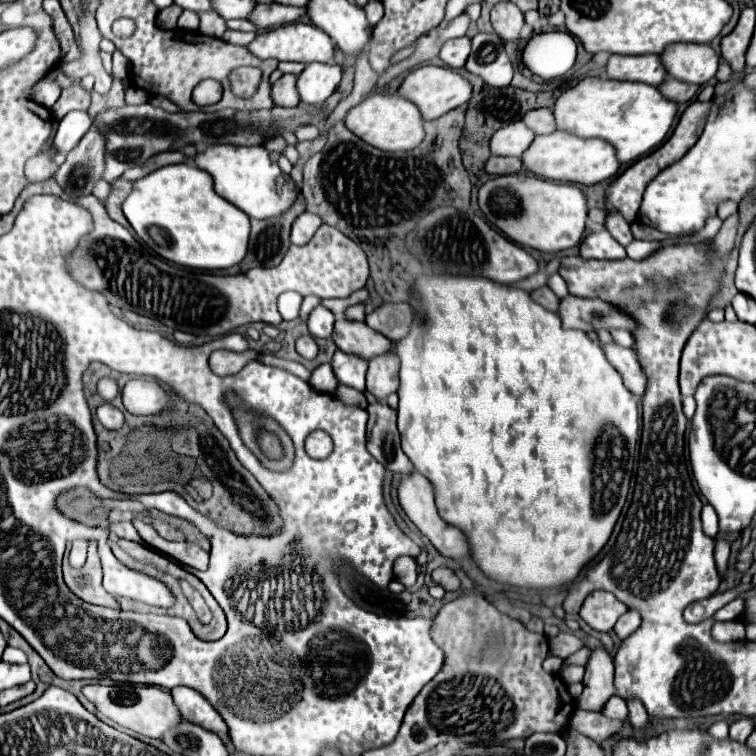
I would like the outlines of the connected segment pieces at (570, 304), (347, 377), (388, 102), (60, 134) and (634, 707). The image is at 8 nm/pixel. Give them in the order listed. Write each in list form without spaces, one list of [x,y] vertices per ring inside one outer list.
[[[567,296],[561,300],[559,316],[565,328],[577,328],[583,332],[601,330],[601,328],[605,330],[621,328],[627,332],[637,330],[637,322],[629,314],[623,314],[623,310],[601,298]]]
[[[341,350],[333,356],[333,372],[339,380],[339,384],[351,386],[359,392],[365,392],[365,374],[367,374],[367,362],[355,354],[345,354]]]
[[[371,94],[361,104],[351,108],[351,112],[345,118],[347,128],[357,134],[367,144],[385,150],[385,152],[397,152],[397,150],[413,150],[417,148],[425,138],[425,120],[419,112],[419,108],[409,102],[407,98],[399,94]]]
[[[69,112],[57,128],[57,134],[53,138],[53,148],[57,152],[69,154],[71,148],[75,148],[79,144],[79,140],[85,136],[85,132],[91,128],[91,118],[87,112]]]
[[[629,700],[627,702],[627,706],[629,706],[629,724],[633,726],[633,730],[637,730],[637,732],[641,732],[641,730],[645,730],[645,726],[647,726],[647,722],[649,722],[649,714],[645,712],[645,708],[643,708],[643,704],[637,700]]]

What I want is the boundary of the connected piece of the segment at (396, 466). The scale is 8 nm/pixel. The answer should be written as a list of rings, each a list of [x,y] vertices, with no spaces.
[[[381,402],[369,404],[367,412],[367,450],[371,452],[371,456],[391,472],[399,472],[403,476],[413,474],[415,466],[403,454],[399,444],[397,412]]]

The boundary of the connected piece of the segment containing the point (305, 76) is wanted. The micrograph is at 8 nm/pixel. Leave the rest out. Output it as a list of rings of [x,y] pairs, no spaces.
[[[307,64],[297,80],[301,102],[323,104],[337,90],[341,72],[337,64]]]

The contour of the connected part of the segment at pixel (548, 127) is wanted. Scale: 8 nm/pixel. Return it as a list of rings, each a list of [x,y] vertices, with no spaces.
[[[539,108],[539,110],[531,110],[523,116],[523,122],[535,130],[535,134],[551,134],[557,130],[555,126],[555,116],[549,108]]]

